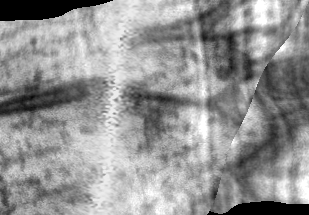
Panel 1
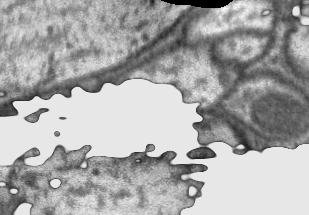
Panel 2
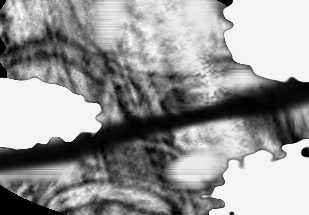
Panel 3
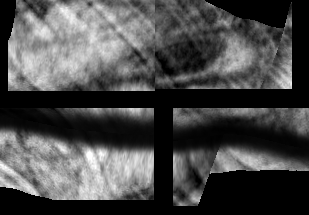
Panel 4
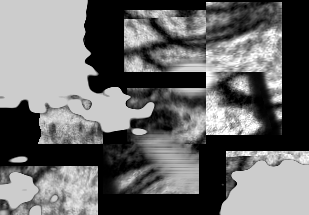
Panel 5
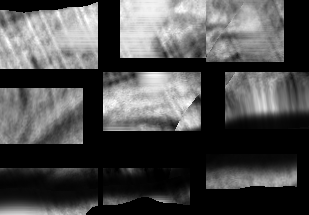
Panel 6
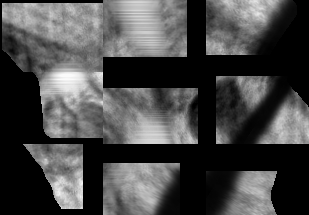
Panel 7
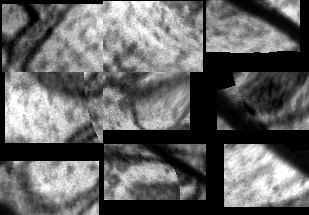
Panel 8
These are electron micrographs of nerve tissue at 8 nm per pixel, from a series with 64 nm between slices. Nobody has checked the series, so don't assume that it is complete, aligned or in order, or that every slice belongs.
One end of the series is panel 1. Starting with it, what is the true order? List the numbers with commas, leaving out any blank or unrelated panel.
1, 2, 6, 7, 8, 4, 5, 3

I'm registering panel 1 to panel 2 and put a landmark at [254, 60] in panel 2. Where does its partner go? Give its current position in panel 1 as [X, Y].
[252, 61]

